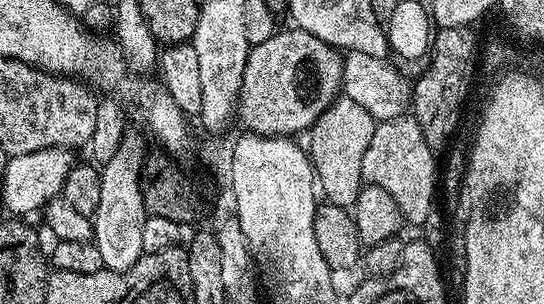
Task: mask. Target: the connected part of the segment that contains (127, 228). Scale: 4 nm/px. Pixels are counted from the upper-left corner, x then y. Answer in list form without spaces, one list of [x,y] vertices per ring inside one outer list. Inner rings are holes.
[[[129,131],[114,153],[114,158],[103,161],[100,168],[102,178],[102,199],[98,202],[98,210],[90,217],[92,221],[93,244],[98,246],[102,254],[105,269],[125,272],[144,255],[142,246],[142,230],[146,230],[149,214],[142,202],[142,186],[140,171],[144,169],[144,140],[138,133]]]

